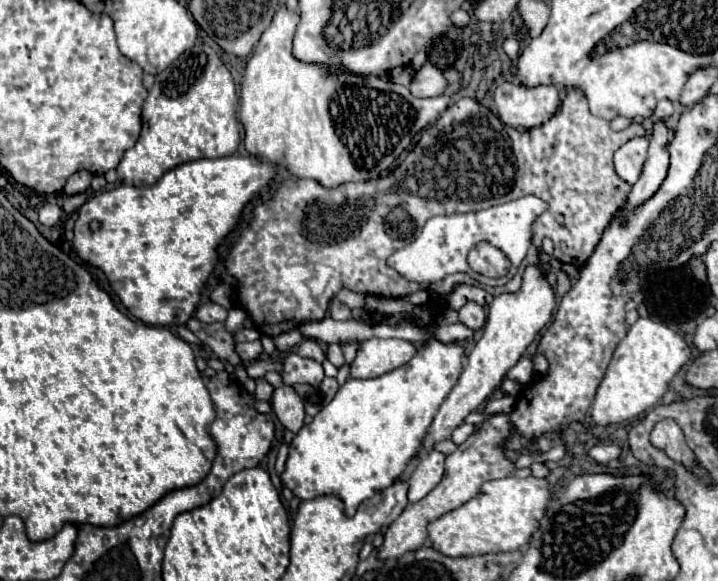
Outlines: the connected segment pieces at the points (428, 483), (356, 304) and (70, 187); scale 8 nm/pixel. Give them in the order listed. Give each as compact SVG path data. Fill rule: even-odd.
M431 450L427 452L417 468L413 470L413 474L409 476L409 500L421 500L429 490L433 490L441 478L443 478L443 464L445 464L445 454Z
M341 290L337 296L335 296L339 302L343 302L347 308L363 308L365 306L365 298L363 296L359 296L359 294L355 294L355 292L351 292L351 290Z
M79 170L79 172L75 172L75 174L67 180L63 192L65 192L67 196L87 192L89 186L91 186L91 180L93 180L93 174L91 174L91 172L87 172L87 170Z

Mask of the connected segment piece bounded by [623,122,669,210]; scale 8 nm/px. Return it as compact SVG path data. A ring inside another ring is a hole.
M655 122L655 132L651 136L651 144L649 144L649 156L647 162L643 166L641 178L633 184L627 202L625 202L625 210L633 210L639 208L643 202L647 202L663 184L665 176L667 176L667 168L669 168L669 152L667 152L667 144L669 144L669 132L665 128L663 122Z

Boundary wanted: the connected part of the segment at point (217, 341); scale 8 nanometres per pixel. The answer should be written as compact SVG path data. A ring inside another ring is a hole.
M191 318L187 323L187 328L203 342L207 344L217 358L221 360L227 360L231 366L237 366L241 364L239 356L235 354L233 350L233 336L227 332L225 324L223 322L215 322L215 324L205 324L205 322L199 322L197 318Z

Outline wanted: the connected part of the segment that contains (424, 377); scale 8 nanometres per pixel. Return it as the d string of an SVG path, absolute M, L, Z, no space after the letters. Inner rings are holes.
M429 338L407 364L379 378L347 380L339 388L335 398L311 420L311 424L305 424L293 438L291 448L289 448L289 458L285 464L285 472L281 474L283 484L291 488L293 494L299 496L301 500L309 500L309 498L323 496L323 494L335 494L345 502L347 516L353 516L357 506L365 498L371 498L375 492L381 492L383 488L391 486L409 468L415 454L421 450L425 432L433 416L437 414L441 402L457 384L457 378L463 368L463 358L465 358L465 350L459 342L443 344L435 338ZM343 402L351 402L351 442L349 442L349 426L345 426L343 430L343 414L341 414L341 420L337 414L337 406L343 406Z

